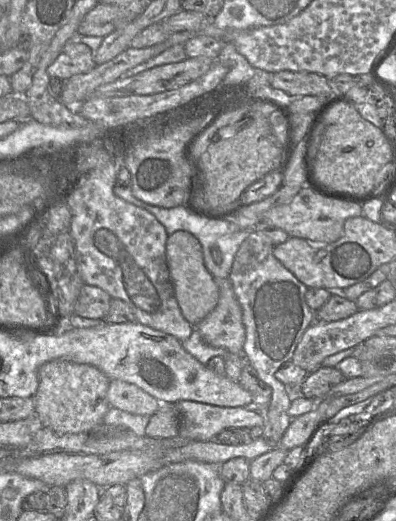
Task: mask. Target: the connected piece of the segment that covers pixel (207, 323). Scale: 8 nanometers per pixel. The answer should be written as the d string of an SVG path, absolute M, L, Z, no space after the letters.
M214 278L219 289L216 307L196 326L202 340L231 353L243 355L245 327L242 309L229 278Z

